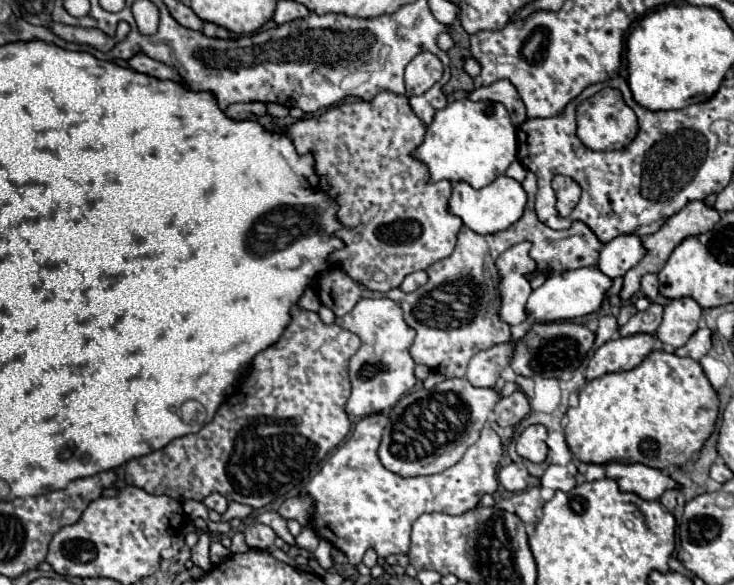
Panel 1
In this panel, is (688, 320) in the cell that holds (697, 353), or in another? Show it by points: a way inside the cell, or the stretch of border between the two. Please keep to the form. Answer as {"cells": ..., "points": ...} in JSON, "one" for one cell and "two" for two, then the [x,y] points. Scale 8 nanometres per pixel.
{"cells":"two","points":[[675,349],[683,347],[689,340],[689,337],[702,324]]}

